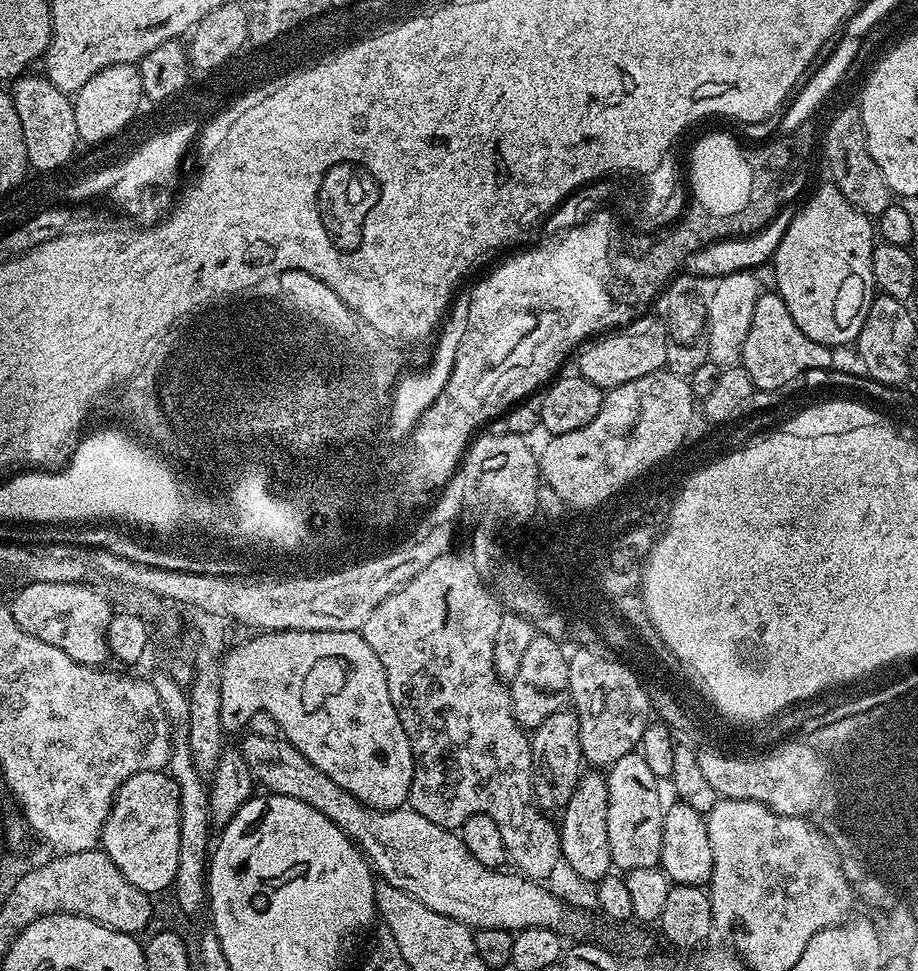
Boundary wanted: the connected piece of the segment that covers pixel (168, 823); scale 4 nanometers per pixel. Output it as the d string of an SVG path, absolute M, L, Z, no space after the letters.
M164 770L139 772L126 778L126 782L122 782L118 794L112 799L112 809L104 823L99 847L110 858L110 862L114 862L118 870L122 870L126 882L138 886L138 890L155 894L163 888L171 889L175 882L178 870L179 828L179 790L175 781Z

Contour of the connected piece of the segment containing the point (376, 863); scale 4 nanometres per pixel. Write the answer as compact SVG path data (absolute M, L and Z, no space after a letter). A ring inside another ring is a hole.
M248 734L245 737L245 740L238 744L238 749L252 771L255 781L259 785L261 783L265 791L275 796L298 798L299 801L306 802L308 806L313 806L326 815L326 818L330 818L350 839L355 841L384 882L405 891L418 902L424 903L430 910L444 914L447 918L454 918L468 925L472 930L478 928L519 930L530 926L542 926L568 937L574 935L583 926L584 922L579 914L574 909L567 908L550 889L544 888L548 886L543 883L529 880L515 871L504 872L505 870L482 866L482 862L478 862L478 858L474 858L470 850L466 850L466 846L455 831L430 822L430 818L422 818L422 814L407 806L395 808L393 812L380 812L375 808L367 808L336 782L330 781L330 778L309 762L290 741L276 736L260 737Z

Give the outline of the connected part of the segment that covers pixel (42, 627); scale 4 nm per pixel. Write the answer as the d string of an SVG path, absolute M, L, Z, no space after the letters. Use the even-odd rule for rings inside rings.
M84 582L25 583L24 589L10 603L10 611L14 622L18 622L26 634L50 642L50 646L58 646L58 650L70 654L74 662L104 666L110 660L108 627L114 608L108 605L107 598L98 589L86 585Z

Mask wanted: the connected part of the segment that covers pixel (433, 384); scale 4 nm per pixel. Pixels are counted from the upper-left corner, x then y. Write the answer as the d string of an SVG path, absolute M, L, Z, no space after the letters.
M466 288L461 289L453 297L437 335L439 338L430 364L418 372L405 373L397 379L388 407L387 430L403 436L411 436L422 414L430 408L434 399L438 398L442 390L445 389L446 382L449 381L450 374L453 373L458 348L462 344L462 338L465 337L465 332L468 329L470 298L471 291Z

